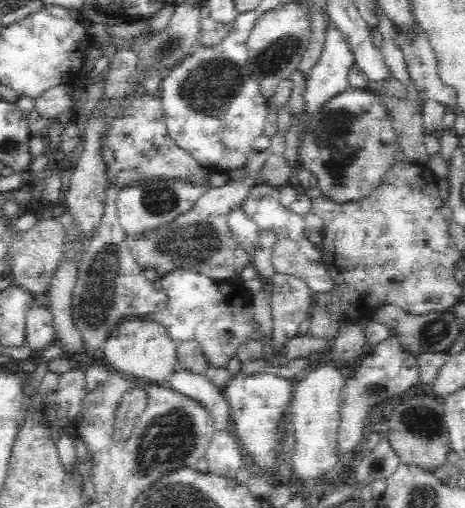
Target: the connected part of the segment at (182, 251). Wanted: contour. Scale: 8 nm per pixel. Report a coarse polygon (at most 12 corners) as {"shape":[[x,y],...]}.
{"shape":[[255,138],[246,178],[210,187],[172,221],[128,237],[142,271],[235,277],[228,219],[272,153]]}

